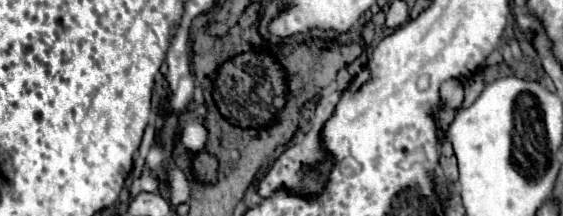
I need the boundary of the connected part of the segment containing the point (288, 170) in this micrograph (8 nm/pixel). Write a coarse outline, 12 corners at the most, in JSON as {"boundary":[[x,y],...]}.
{"boundary":[[340,93],[316,105],[306,139],[286,149],[258,183],[270,197],[280,185],[298,195],[320,193],[332,157],[320,129]]}

